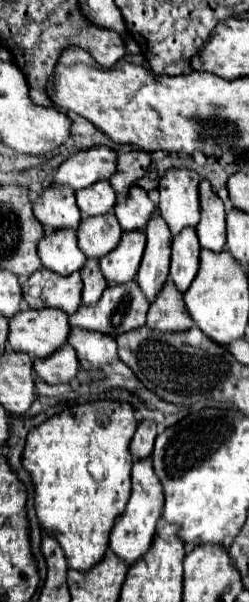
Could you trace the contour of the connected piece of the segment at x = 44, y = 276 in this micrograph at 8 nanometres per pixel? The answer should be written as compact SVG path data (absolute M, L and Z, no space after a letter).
M45 267L35 271L23 285L23 297L31 309L63 309L73 315L81 305L83 281L81 273L75 271L69 277L61 277Z

